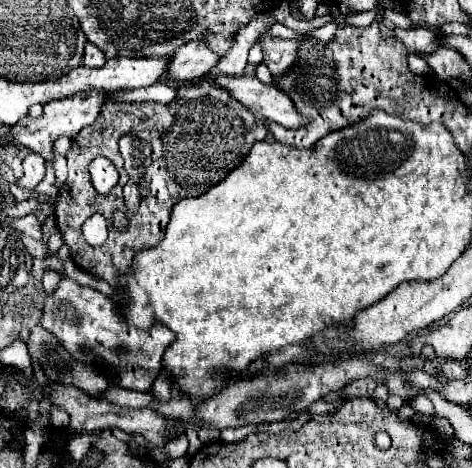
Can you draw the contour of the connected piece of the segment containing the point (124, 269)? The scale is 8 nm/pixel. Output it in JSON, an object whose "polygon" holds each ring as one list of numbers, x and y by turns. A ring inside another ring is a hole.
{"polygon":[[206,75,200,83,178,89,178,95,172,103,120,103,120,101,108,101,104,105,102,115,94,125,84,127,78,137,72,139,72,147,66,153,68,159,68,179,60,187,60,197,56,199,54,213,56,213,56,225,64,239,64,243,70,247,70,257,82,271,96,275,116,287,120,279,128,273,134,255,140,249,154,247,162,241,164,229,170,219,172,205,176,205,184,197,198,197,206,193,210,187,220,183,234,167,238,167,244,157,248,155,250,147,256,141,264,141,266,127,256,121,256,117,234,97,224,91,216,89,212,81,212,75],[134,133,142,137,142,141,152,143,152,165,146,171,146,177,140,181,140,205,138,211,128,215,130,227,126,233,118,233,112,227,112,211,120,209,120,195,122,187,128,181,128,173,122,167,122,157,118,151,118,137],[104,155,112,163,116,163,116,169,120,173,120,181,116,189,112,189,108,195,102,195,92,187,88,165,94,157],[94,213,102,213,108,221,108,239,100,247,90,247,82,237,82,225,88,217]]}

